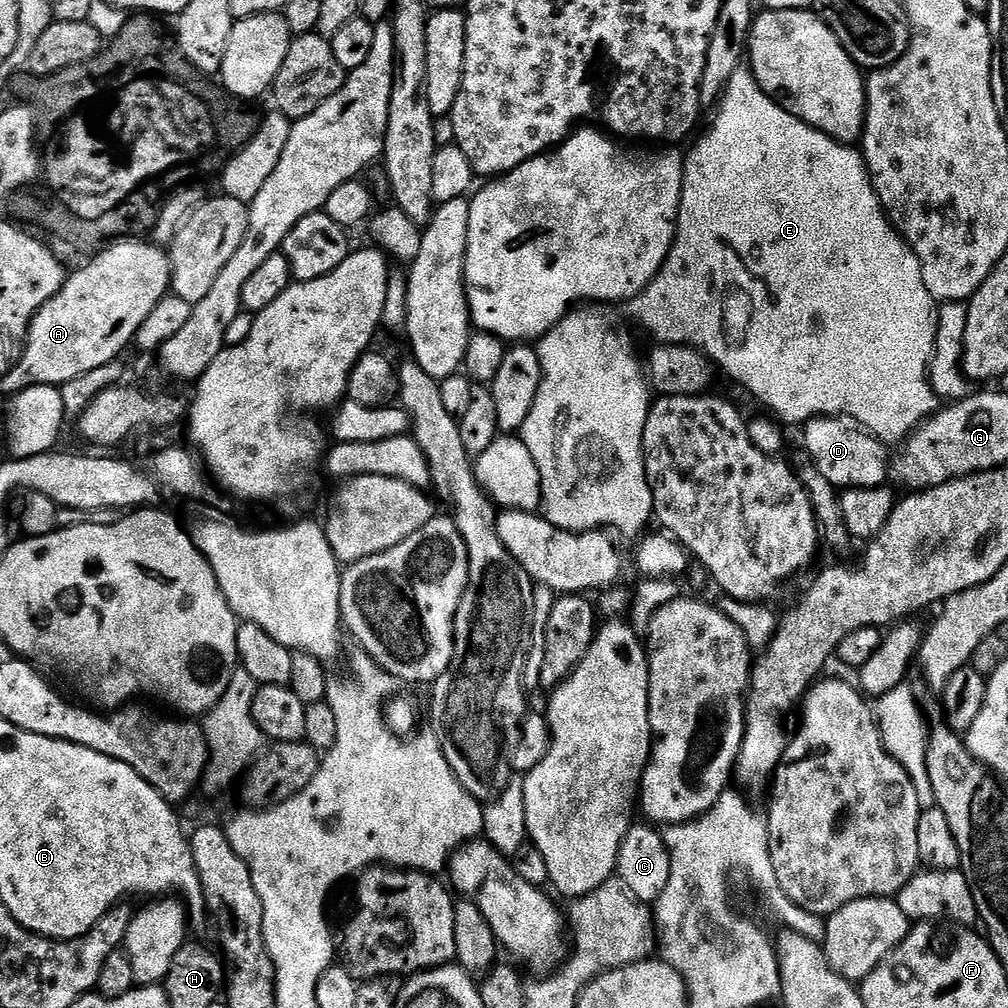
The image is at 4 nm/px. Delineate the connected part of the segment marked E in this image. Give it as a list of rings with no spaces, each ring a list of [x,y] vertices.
[[[748,66],[739,68],[734,74],[734,78],[730,78],[730,82],[720,98],[720,103],[714,109],[714,115],[716,117],[713,118],[712,125],[708,128],[708,133],[692,149],[687,149],[684,161],[684,189],[680,199],[680,217],[676,220],[676,240],[672,243],[670,254],[666,258],[666,262],[661,266],[658,275],[645,286],[643,292],[637,294],[630,301],[633,318],[642,327],[648,328],[649,334],[654,338],[653,341],[661,344],[687,344],[689,348],[700,349],[723,375],[725,372],[734,383],[741,384],[758,403],[765,404],[769,408],[769,410],[767,409],[769,413],[776,412],[772,413],[775,419],[783,422],[785,425],[799,424],[799,426],[804,426],[808,421],[816,417],[845,415],[856,419],[860,423],[861,428],[883,441],[885,445],[899,445],[907,440],[929,416],[936,415],[938,411],[938,397],[928,380],[928,369],[932,363],[932,353],[936,347],[936,335],[938,334],[938,301],[930,294],[930,290],[926,290],[926,282],[922,282],[922,266],[912,252],[912,247],[905,242],[903,235],[896,231],[888,215],[885,214],[884,207],[880,205],[880,199],[876,196],[868,165],[864,163],[863,155],[855,147],[841,144],[839,140],[830,138],[824,132],[817,130],[817,128],[811,128],[806,122],[802,122],[794,114],[786,111],[779,102],[771,100],[758,86],[758,82],[752,76],[751,67]]]

